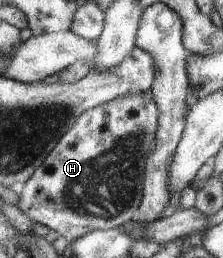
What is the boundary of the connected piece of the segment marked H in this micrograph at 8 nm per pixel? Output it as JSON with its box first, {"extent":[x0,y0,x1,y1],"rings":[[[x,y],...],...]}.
{"extent":[18,91,158,242],"rings":[[[151,91],[131,93],[88,110],[24,184],[18,209],[32,223],[57,231],[69,242],[96,230],[109,230],[131,223],[142,205],[143,179],[147,172],[147,159],[154,151],[158,120],[158,105],[152,99]]]}

